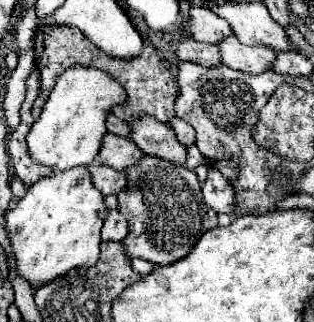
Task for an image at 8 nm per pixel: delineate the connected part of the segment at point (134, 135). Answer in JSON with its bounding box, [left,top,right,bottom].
[131,118,185,164]

